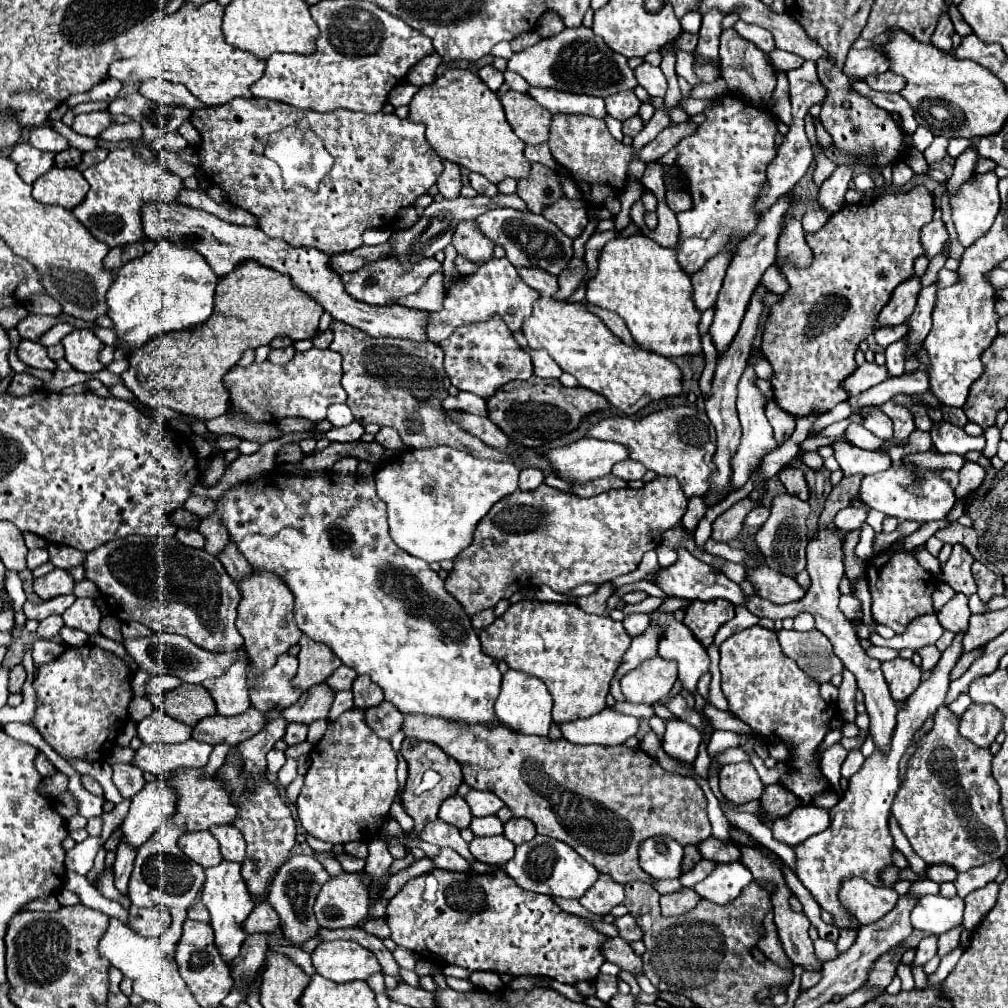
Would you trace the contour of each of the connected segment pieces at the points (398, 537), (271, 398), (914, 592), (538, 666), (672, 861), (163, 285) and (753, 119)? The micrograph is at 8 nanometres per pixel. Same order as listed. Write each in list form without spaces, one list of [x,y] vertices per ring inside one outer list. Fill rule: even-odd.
[[[449,446],[407,450],[375,472],[377,494],[387,504],[393,542],[407,554],[421,558],[425,562],[455,560],[459,552],[463,552],[463,548],[471,544],[479,520],[491,510],[491,506],[517,490],[517,480],[519,468],[515,464],[479,460],[463,450],[455,450]]]
[[[311,348],[297,352],[289,364],[277,366],[269,360],[249,366],[233,366],[223,384],[231,396],[231,412],[239,418],[253,422],[281,422],[285,418],[305,418],[321,422],[327,416],[327,408],[337,402],[345,402],[347,394],[341,386],[341,354],[333,350]]]
[[[885,550],[869,560],[869,588],[873,596],[873,618],[877,624],[885,624],[895,634],[903,634],[913,618],[933,612],[931,594],[937,588],[937,578],[931,572],[925,572],[911,552]]]
[[[521,600],[511,604],[509,610],[497,618],[489,628],[479,632],[483,652],[495,660],[507,662],[509,668],[521,670],[541,678],[553,696],[553,722],[567,722],[585,716],[593,716],[605,708],[605,696],[609,694],[609,682],[619,666],[623,652],[629,648],[631,638],[625,634],[621,622],[609,616],[587,614],[575,604],[555,604],[555,602],[529,602]]]
[[[649,838],[639,848],[639,866],[653,878],[681,876],[683,846],[673,838]]]
[[[169,240],[155,242],[145,256],[123,264],[107,292],[109,318],[115,322],[123,352],[131,354],[157,332],[187,330],[205,322],[213,314],[217,282],[219,278],[209,268],[205,256],[189,252],[189,248],[177,248],[175,244],[169,244]]]
[[[725,94],[711,100],[711,106],[705,108],[705,116],[707,120],[699,130],[679,142],[679,158],[675,162],[689,180],[689,194],[693,198],[693,208],[677,214],[681,226],[679,242],[691,238],[703,240],[703,246],[691,250],[691,254],[677,256],[687,274],[703,268],[705,260],[719,254],[727,244],[737,246],[749,232],[753,232],[759,220],[759,214],[753,212],[753,204],[767,180],[765,168],[777,154],[777,126],[769,110],[753,108],[751,104]]]

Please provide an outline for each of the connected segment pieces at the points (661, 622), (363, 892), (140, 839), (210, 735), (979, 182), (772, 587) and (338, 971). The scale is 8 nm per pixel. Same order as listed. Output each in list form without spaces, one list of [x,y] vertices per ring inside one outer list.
[[[651,612],[649,618],[651,624],[657,624],[663,630],[657,654],[679,664],[679,680],[683,688],[693,694],[697,690],[697,680],[709,670],[707,650],[697,642],[693,632],[671,614]]]
[[[341,872],[319,890],[313,912],[321,928],[357,926],[369,912],[369,892],[361,874]]]
[[[157,778],[145,784],[145,788],[133,796],[131,808],[123,820],[123,842],[137,850],[175,812],[175,804],[177,796],[167,788],[165,780]]]
[[[249,708],[247,712],[243,712],[241,716],[209,716],[203,718],[195,728],[193,728],[193,738],[201,740],[201,742],[209,742],[209,744],[221,744],[227,742],[231,746],[253,738],[257,732],[261,732],[261,728],[265,728],[265,724],[269,722],[269,718],[261,712],[253,712],[253,708]]]
[[[995,172],[975,174],[957,190],[957,196],[949,196],[953,226],[963,248],[969,248],[991,228],[999,212],[997,182]]]
[[[767,566],[755,568],[753,572],[749,572],[749,578],[755,584],[757,594],[775,604],[797,602],[805,596],[805,590],[801,586],[797,586],[793,578],[787,578]]]
[[[351,940],[321,942],[311,954],[311,962],[317,974],[333,982],[367,980],[371,974],[381,972],[375,954]]]

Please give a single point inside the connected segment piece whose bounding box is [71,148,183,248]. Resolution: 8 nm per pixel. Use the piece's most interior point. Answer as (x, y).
(111, 211)

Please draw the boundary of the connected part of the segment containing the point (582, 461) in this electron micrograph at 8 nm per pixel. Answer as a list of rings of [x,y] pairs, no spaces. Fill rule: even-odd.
[[[583,438],[569,446],[549,450],[545,458],[563,480],[585,482],[609,474],[617,462],[629,458],[629,450],[615,442]]]

